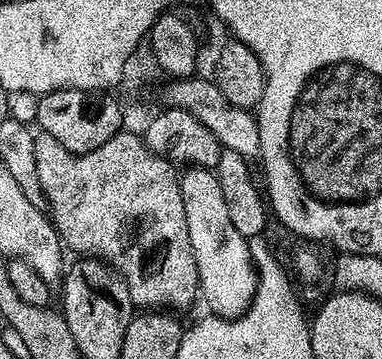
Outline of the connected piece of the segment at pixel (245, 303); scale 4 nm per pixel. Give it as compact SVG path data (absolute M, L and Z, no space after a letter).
M189 167L180 174L181 194L183 195L183 211L187 211L187 235L191 235L191 251L197 264L197 280L199 293L209 304L208 312L218 317L237 317L245 313L253 302L257 290L257 268L253 265L249 241L231 224L231 214L227 212L227 199L223 199L223 187L219 187L219 179L212 169Z

